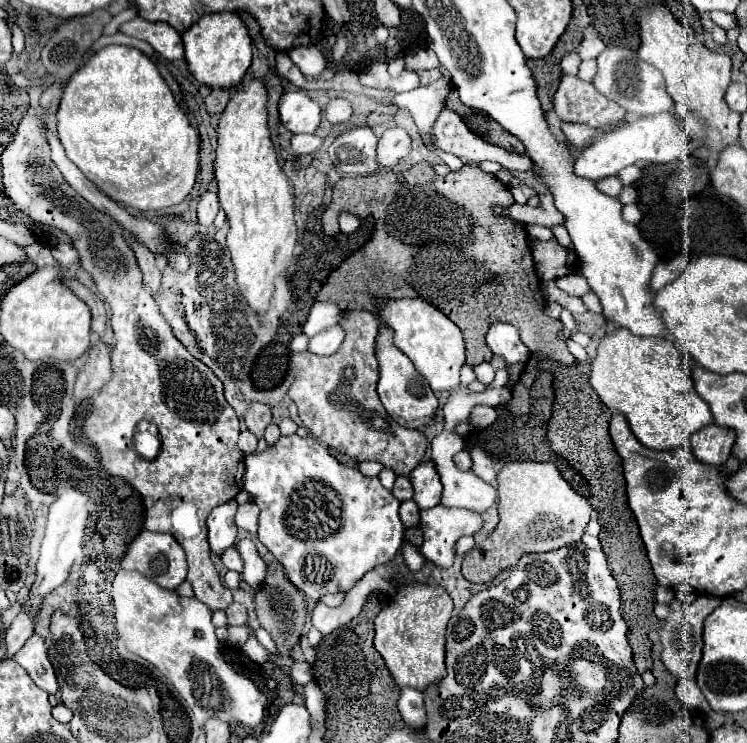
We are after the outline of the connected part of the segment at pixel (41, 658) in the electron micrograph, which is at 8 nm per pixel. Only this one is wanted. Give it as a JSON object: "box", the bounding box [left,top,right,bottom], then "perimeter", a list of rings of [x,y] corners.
{"box":[13,634,59,694],"perimeter":[[[35,634],[27,640],[25,648],[19,650],[13,658],[15,662],[19,662],[27,674],[33,678],[33,682],[47,690],[49,694],[57,694],[59,692],[59,684],[57,684],[57,678],[55,678],[55,670],[49,662],[49,656],[47,656],[47,646],[45,646],[45,640]]]}

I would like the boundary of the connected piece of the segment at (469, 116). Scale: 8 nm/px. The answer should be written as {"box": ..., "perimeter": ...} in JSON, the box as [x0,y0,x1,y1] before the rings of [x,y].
{"box":[447,88,525,152],"perimeter":[[[455,88],[449,92],[447,96],[447,106],[457,112],[463,122],[479,136],[483,136],[487,142],[493,142],[493,144],[499,144],[501,148],[507,148],[507,150],[513,150],[513,152],[525,152],[525,146],[521,144],[521,140],[517,140],[517,136],[509,134],[507,130],[503,130],[493,118],[489,118],[485,112],[479,112],[479,110],[471,110],[467,106],[463,106],[459,102],[459,96],[455,92]]]}

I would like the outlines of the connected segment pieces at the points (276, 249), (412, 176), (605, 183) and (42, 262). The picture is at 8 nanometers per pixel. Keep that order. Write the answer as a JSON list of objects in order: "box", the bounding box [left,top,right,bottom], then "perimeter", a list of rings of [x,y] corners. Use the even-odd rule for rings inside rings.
[{"box":[215,78,297,322],"perimeter":[[[259,78],[245,80],[237,94],[231,96],[225,112],[221,114],[217,128],[217,158],[215,158],[215,178],[219,184],[219,206],[227,214],[229,234],[227,250],[235,268],[235,282],[239,292],[245,296],[247,304],[257,312],[259,322],[265,320],[269,302],[275,292],[275,282],[281,272],[289,270],[295,262],[295,244],[297,244],[297,224],[293,218],[293,184],[283,174],[277,164],[277,154],[267,128],[267,90]]]},{"box":[317,162,577,364],"perimeter":[[[419,162],[403,172],[379,172],[377,176],[363,178],[343,178],[333,188],[333,200],[323,212],[323,228],[325,234],[339,231],[339,214],[351,212],[359,220],[367,216],[375,218],[375,230],[371,240],[349,256],[325,282],[317,300],[331,300],[339,304],[343,312],[367,308],[369,312],[377,312],[383,300],[399,300],[399,298],[423,298],[443,314],[447,314],[463,332],[467,344],[467,364],[481,364],[491,360],[491,350],[487,348],[485,334],[491,324],[507,322],[519,328],[523,344],[531,352],[541,352],[553,358],[559,364],[577,364],[575,356],[567,350],[567,344],[559,338],[563,328],[561,320],[549,318],[543,312],[543,294],[541,294],[541,278],[535,272],[531,248],[527,244],[527,236],[515,234],[517,222],[505,216],[495,216],[493,208],[509,208],[513,204],[513,196],[505,184],[497,178],[491,178],[477,166],[463,166],[459,172],[449,172],[447,176],[439,176],[433,172],[431,164]]]},{"box":[597,176,623,198],"perimeter":[[[613,176],[613,178],[607,178],[607,180],[599,180],[599,182],[597,182],[597,188],[599,188],[603,194],[607,194],[607,196],[617,198],[623,186],[621,186],[621,182]]]},{"box":[23,242,57,268],"perimeter":[[[35,242],[33,246],[23,248],[23,250],[27,252],[29,260],[37,264],[37,268],[43,268],[43,266],[55,266],[55,264],[57,264],[57,260],[51,256],[51,250],[49,250],[47,246],[43,246],[43,244],[37,244],[37,242]]]}]

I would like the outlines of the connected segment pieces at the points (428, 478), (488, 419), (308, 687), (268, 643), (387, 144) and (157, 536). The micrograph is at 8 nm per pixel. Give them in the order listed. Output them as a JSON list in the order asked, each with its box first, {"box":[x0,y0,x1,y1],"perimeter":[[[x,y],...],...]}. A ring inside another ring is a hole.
[{"box":[411,460,441,510],"perimeter":[[[429,460],[429,462],[421,462],[413,472],[411,472],[411,482],[413,482],[413,488],[415,488],[415,496],[413,500],[419,504],[421,510],[427,510],[427,508],[433,508],[439,504],[441,500],[441,480],[439,480],[439,474],[435,470],[435,464]]]},{"box":[471,406,497,428],"perimeter":[[[475,406],[471,410],[471,424],[473,428],[487,428],[495,418],[497,418],[497,412],[489,406]]]},{"box":[303,680,325,722],"perimeter":[[[311,680],[305,684],[303,692],[305,692],[305,706],[311,712],[311,716],[319,722],[325,720],[325,696],[323,696],[319,684],[315,680]]]},{"box":[255,628,278,654],"perimeter":[[[260,628],[255,631],[255,636],[266,650],[268,650],[272,654],[278,654],[278,650],[275,646],[275,643],[273,642],[271,636],[265,629]]]},{"box":[377,128,411,170],"perimeter":[[[389,128],[377,144],[377,162],[383,170],[393,170],[401,158],[411,152],[411,138],[403,128]]]},{"box":[119,530,185,590],"perimeter":[[[143,530],[131,544],[127,554],[119,560],[123,570],[135,570],[147,576],[149,580],[157,582],[161,588],[175,590],[183,580],[185,580],[185,552],[181,544],[173,538],[173,534],[161,534],[161,532],[151,532]]]}]

